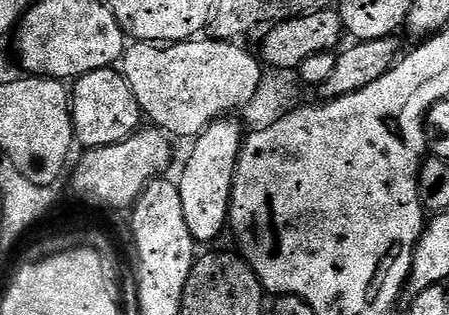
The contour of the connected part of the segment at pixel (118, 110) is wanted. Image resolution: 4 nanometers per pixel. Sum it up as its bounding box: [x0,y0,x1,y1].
[71,68,143,150]

